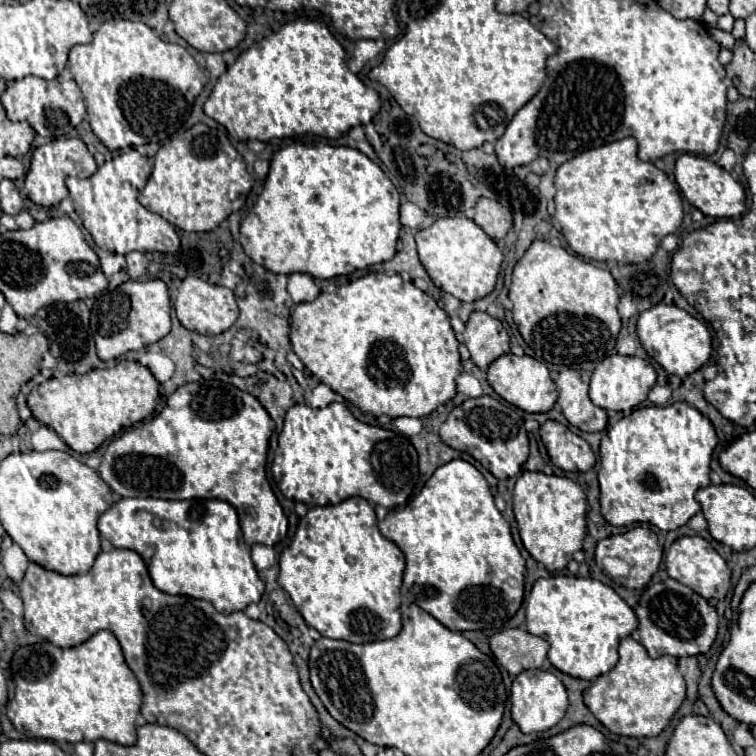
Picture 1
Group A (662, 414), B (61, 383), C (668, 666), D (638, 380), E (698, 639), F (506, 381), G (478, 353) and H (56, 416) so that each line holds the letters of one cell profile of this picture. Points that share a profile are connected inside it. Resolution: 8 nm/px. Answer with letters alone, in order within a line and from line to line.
A
B H
C
D
E
F
G

